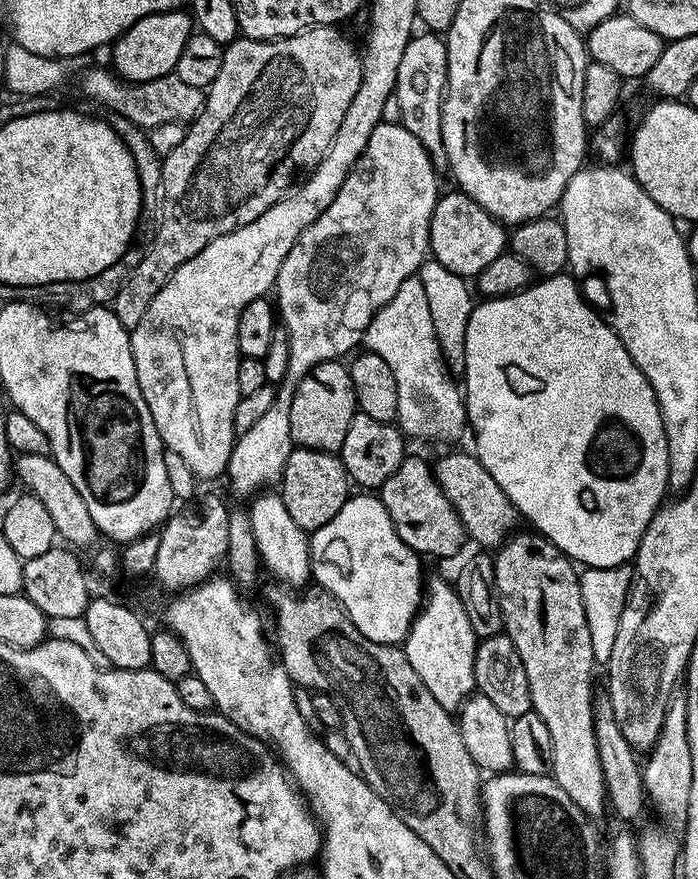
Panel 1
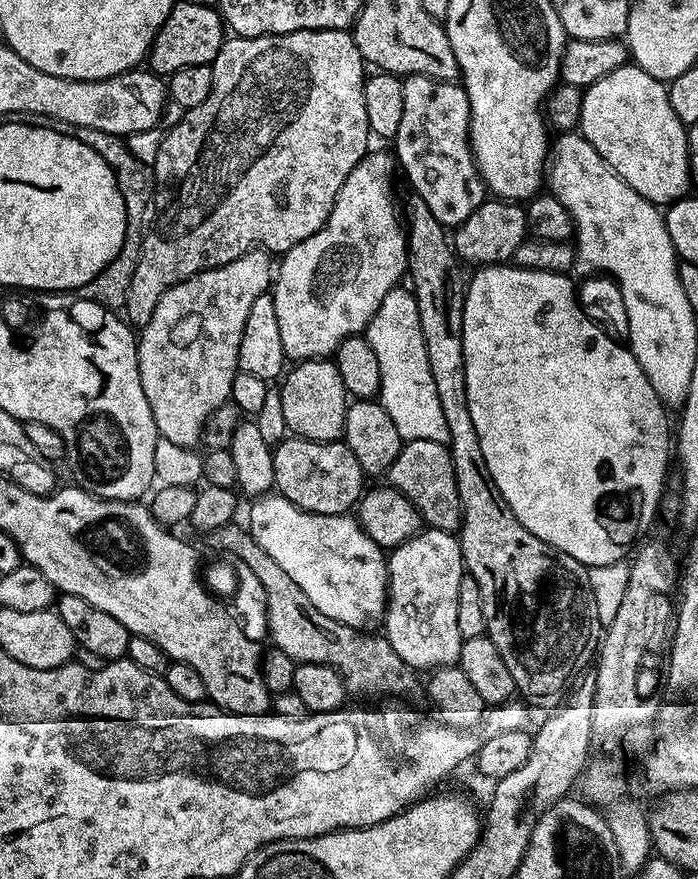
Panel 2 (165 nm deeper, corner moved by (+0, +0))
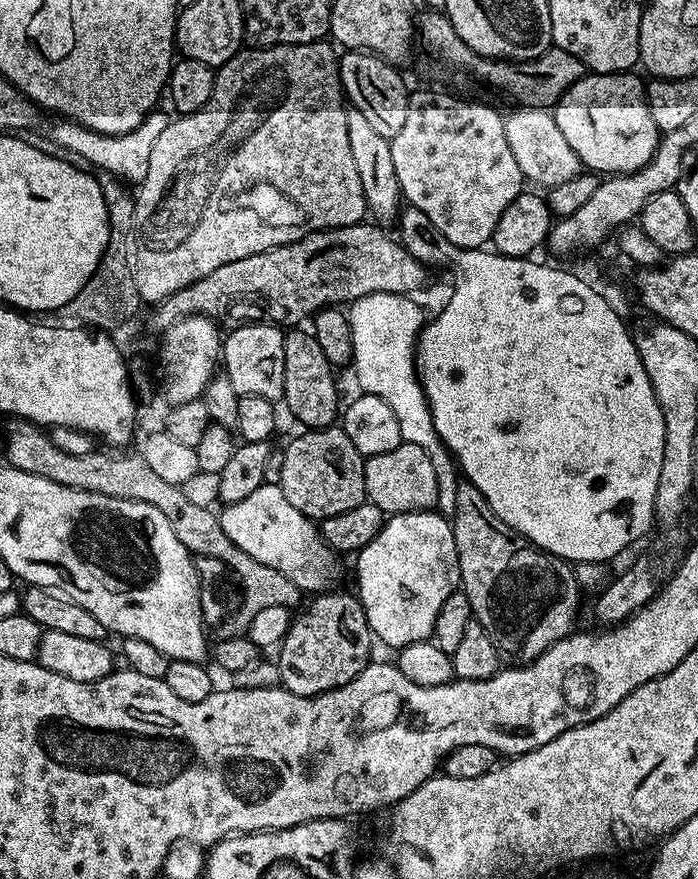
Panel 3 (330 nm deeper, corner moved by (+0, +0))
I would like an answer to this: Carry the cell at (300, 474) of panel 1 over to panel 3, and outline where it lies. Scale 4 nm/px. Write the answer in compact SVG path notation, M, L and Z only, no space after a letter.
M329 426L327 428L313 428L301 431L301 436L296 436L285 448L282 448L282 474L280 475L280 489L286 494L286 499L294 510L302 510L304 516L314 522L319 522L346 514L346 510L354 510L354 506L365 503L364 495L364 462L365 457L354 450L354 442L346 438L343 427Z

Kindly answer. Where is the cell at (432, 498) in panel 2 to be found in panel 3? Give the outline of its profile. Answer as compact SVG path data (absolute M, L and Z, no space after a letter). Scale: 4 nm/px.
M402 443L387 454L374 454L364 462L364 495L367 503L378 506L386 514L426 512L436 508L438 478L434 466L422 446Z

